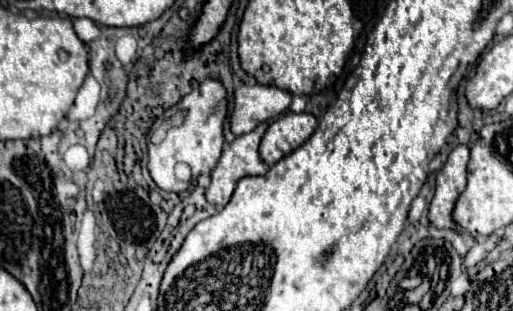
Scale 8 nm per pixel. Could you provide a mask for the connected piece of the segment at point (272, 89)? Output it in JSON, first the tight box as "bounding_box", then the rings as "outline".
{"bounding_box":[231,86,291,136],"outline":[[[237,86],[233,92],[231,132],[235,136],[243,136],[261,122],[277,120],[289,108],[289,102],[291,94],[277,86]]]}

